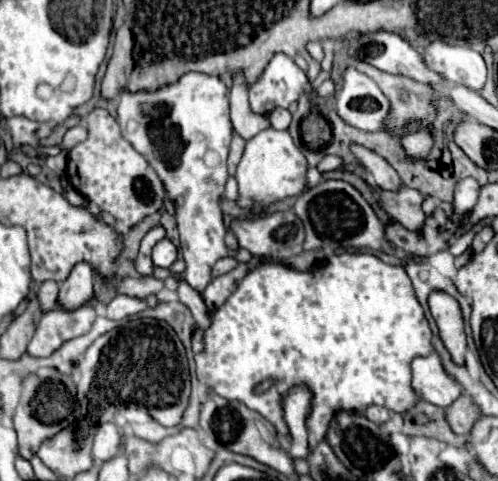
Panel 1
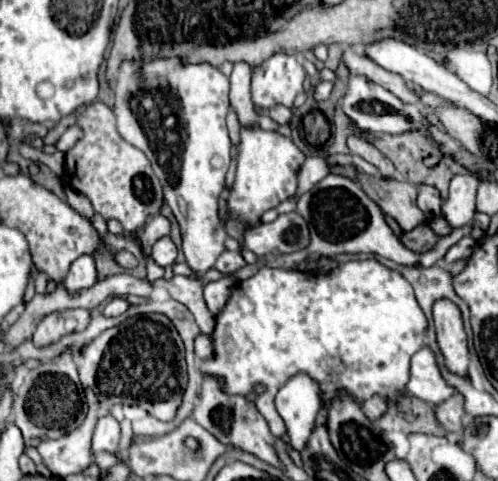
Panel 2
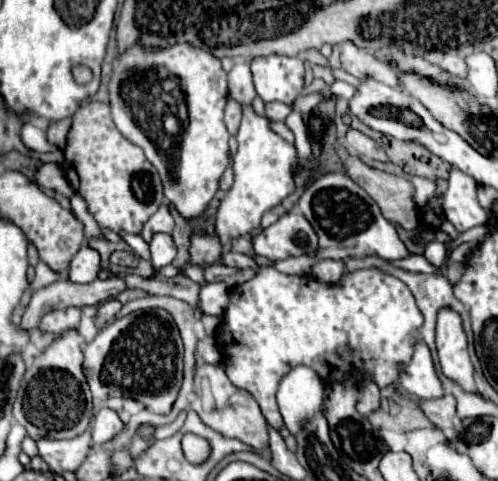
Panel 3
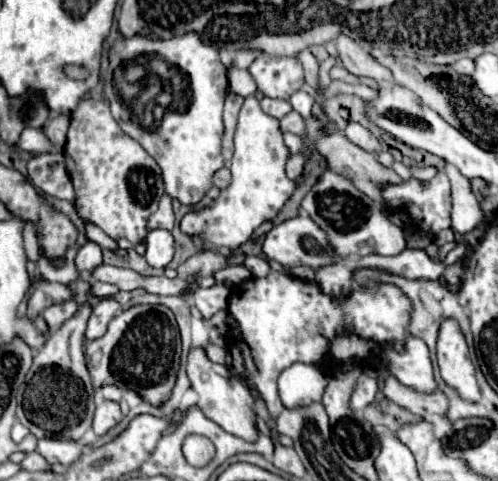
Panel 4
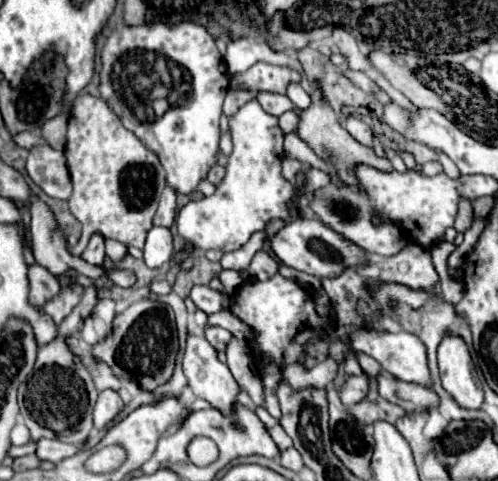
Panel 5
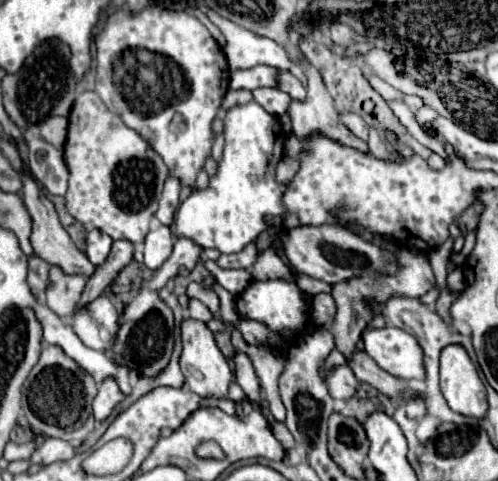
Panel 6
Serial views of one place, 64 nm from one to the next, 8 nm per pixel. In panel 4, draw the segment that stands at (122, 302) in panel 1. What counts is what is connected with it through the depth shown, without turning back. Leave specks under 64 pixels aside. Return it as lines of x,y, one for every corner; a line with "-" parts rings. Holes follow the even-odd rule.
104,298
98,302
98,306
92,310
92,316
88,320
88,330
86,330
86,338
94,340
100,338
104,334
104,328
108,326
108,322
116,316
120,304
114,298

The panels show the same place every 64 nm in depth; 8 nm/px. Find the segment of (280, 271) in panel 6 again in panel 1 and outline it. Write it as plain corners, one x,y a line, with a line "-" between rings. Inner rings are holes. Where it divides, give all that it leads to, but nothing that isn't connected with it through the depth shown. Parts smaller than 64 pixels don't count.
224,258
224,260
218,260
216,264
214,264
214,268
212,268
212,278
216,278
216,276
222,276
222,274
226,274
226,272
230,272
232,268
236,268
236,260
234,258

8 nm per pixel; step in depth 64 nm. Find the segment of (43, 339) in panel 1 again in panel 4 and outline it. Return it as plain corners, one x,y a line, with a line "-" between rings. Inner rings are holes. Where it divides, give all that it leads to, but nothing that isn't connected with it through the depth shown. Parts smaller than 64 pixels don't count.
70,300
70,302
64,302
64,304
60,304
60,306
50,306
50,308
46,308
42,316
44,316
50,332
56,332
66,320
70,320
70,318
76,314
76,310
78,310
76,302

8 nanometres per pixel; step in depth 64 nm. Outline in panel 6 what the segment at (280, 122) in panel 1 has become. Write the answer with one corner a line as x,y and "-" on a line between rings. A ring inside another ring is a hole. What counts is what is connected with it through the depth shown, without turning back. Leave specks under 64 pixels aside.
256,88
254,92
254,100
268,112
268,114
272,114
272,116
282,116
284,112
288,112
288,108
290,108
290,102
292,102
292,98
286,94
286,92
282,92
280,88

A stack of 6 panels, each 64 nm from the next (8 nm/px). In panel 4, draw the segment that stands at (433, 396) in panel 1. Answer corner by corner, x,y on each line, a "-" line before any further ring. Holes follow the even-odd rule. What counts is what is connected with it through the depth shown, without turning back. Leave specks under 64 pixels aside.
408,336
402,354
396,354
390,346
384,348
384,354
388,360
388,370
400,384
422,394
432,394
438,390
438,384
432,374
430,352
424,340

